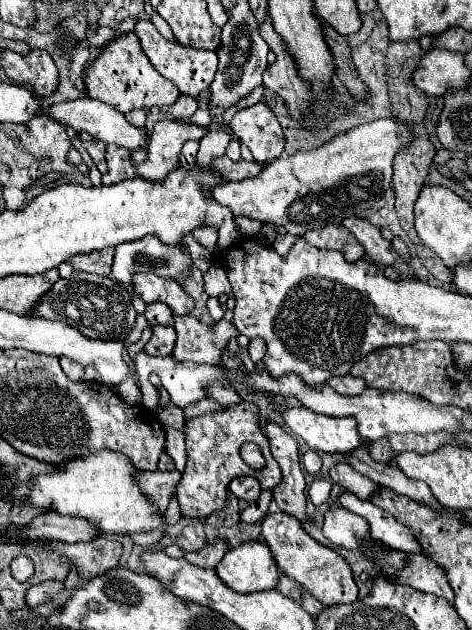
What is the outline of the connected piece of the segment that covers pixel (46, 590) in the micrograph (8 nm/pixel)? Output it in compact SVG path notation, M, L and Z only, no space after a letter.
M56 581L32 585L32 587L28 589L28 593L26 593L26 605L28 605L28 607L36 607L36 605L40 605L40 603L48 603L48 601L52 601L62 589L64 589L64 583L56 583Z

